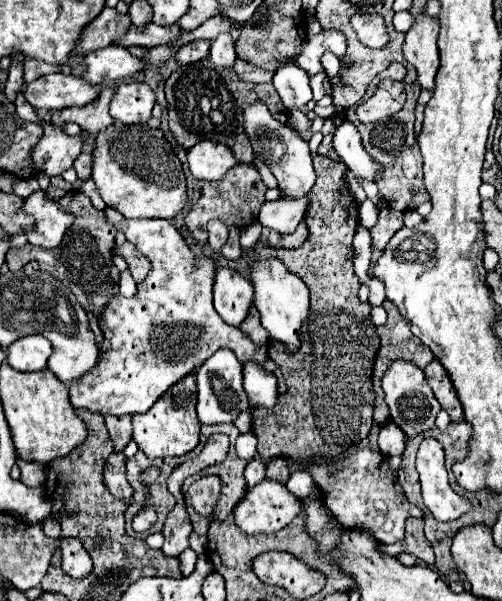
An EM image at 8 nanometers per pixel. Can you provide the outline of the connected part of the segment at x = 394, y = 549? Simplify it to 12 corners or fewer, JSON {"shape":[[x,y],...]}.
{"shape":[[420,518],[406,520],[406,538],[380,544],[390,556],[410,552],[434,564],[432,546],[422,532]]}

